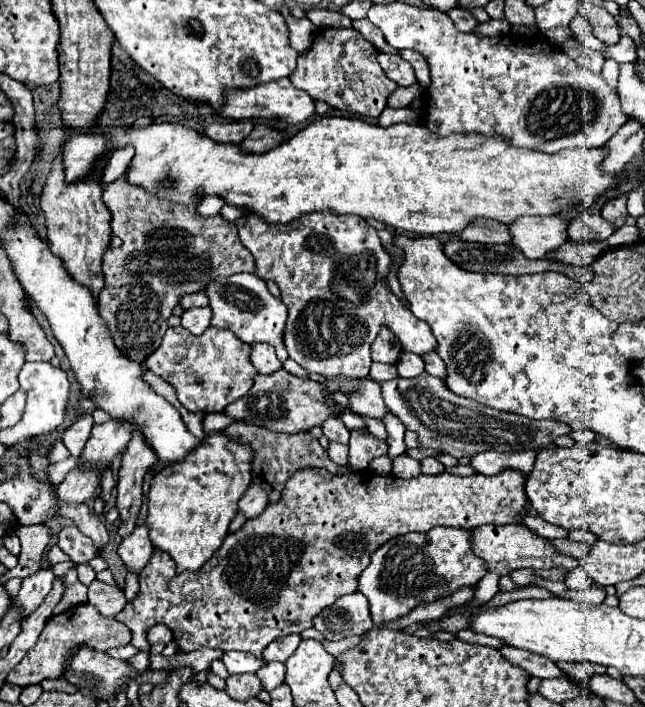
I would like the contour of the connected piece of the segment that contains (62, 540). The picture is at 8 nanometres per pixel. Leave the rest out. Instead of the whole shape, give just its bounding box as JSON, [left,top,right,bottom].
[58,525,96,563]

